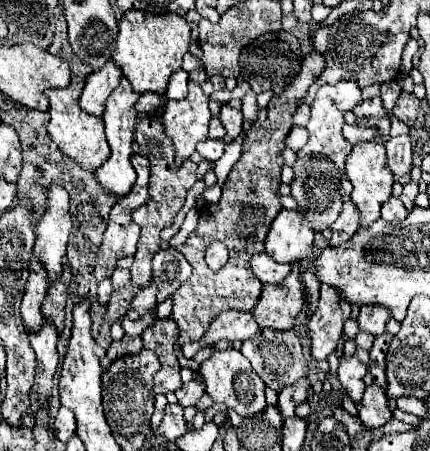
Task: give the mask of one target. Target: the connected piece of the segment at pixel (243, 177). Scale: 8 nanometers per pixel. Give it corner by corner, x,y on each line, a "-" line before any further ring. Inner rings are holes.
311,52
303,58
299,74
287,84
277,96
271,98
267,110
269,116
265,122
255,122
247,138
243,142
243,152
237,164
231,168
227,182
223,184
223,196
217,204
205,204
199,210
199,222
197,228
189,234
189,238
177,246
177,250
187,258
193,272
187,282
183,282
173,298
173,314
171,318
177,322
181,336
179,344
185,344
193,338
203,338
205,330
209,328
211,320
221,314
223,310
247,310
251,312
255,302
259,300
259,294
263,290
263,284
253,276
249,260
253,254
259,254
265,250
265,236
269,232
269,226
273,218
281,212
279,202
279,184
281,184
281,168
285,164
281,152
285,148
285,138
289,136
293,128
293,114
307,96
309,86
321,76
323,72
323,54
-
213,240
221,240
229,246
229,262
213,272
207,268
203,260
203,252

